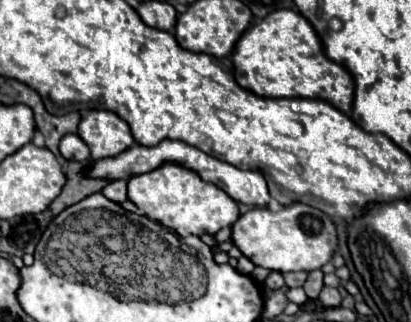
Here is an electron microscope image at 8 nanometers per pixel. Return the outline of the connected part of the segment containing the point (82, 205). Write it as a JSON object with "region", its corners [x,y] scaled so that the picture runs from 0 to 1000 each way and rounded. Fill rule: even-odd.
{"region":[[[238,596],[238,602],[224,602],[224,609],[204,615],[200,627],[190,627],[190,634],[180,640],[180,658],[209,652],[209,646],[258,646],[258,652],[273,652],[273,658],[297,658],[297,646],[292,646],[282,627],[263,621],[263,615],[258,615],[248,596]]]}

